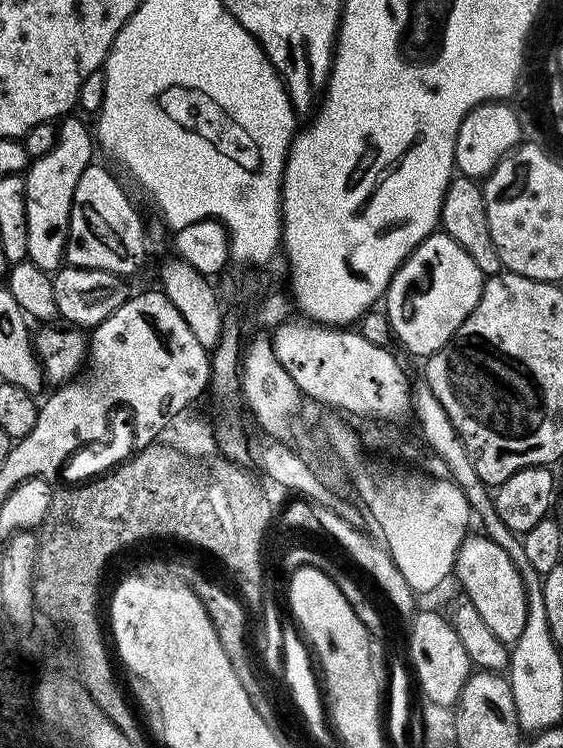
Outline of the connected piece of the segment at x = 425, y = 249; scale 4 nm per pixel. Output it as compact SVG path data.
M443 230L433 232L403 260L400 269L392 276L386 293L386 311L388 321L392 323L393 337L398 344L400 340L401 346L412 356L433 356L438 350L442 350L442 346L452 341L458 326L462 326L474 306L478 306L485 279L484 272L478 270L474 258L470 258L470 254L466 254L466 250L462 250L462 246L454 242L454 238L447 236Z

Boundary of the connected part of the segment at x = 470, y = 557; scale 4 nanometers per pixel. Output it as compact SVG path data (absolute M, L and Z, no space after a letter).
M469 534L456 555L454 580L460 583L463 595L478 609L478 614L482 614L482 622L486 622L504 644L513 644L518 634L522 634L522 626L526 626L528 607L522 578L514 562L510 562L510 554L483 534Z

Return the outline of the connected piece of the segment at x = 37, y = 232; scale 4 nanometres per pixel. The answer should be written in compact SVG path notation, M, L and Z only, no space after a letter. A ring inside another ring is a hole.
M76 114L69 115L67 118L61 119L59 121L58 127L56 129L56 144L50 151L41 156L35 157L29 163L26 169L26 175L24 176L24 181L26 182L26 250L28 251L27 263L38 266L38 270L47 272L49 274L55 274L60 271L62 265L65 263L64 259L64 247L68 241L68 223L70 222L70 210L72 209L72 203L74 202L74 186L78 186L78 178L82 178L82 170L86 170L89 164L93 163L94 156L92 156L92 144L94 148L94 136L88 128L83 124L82 121L76 117Z

